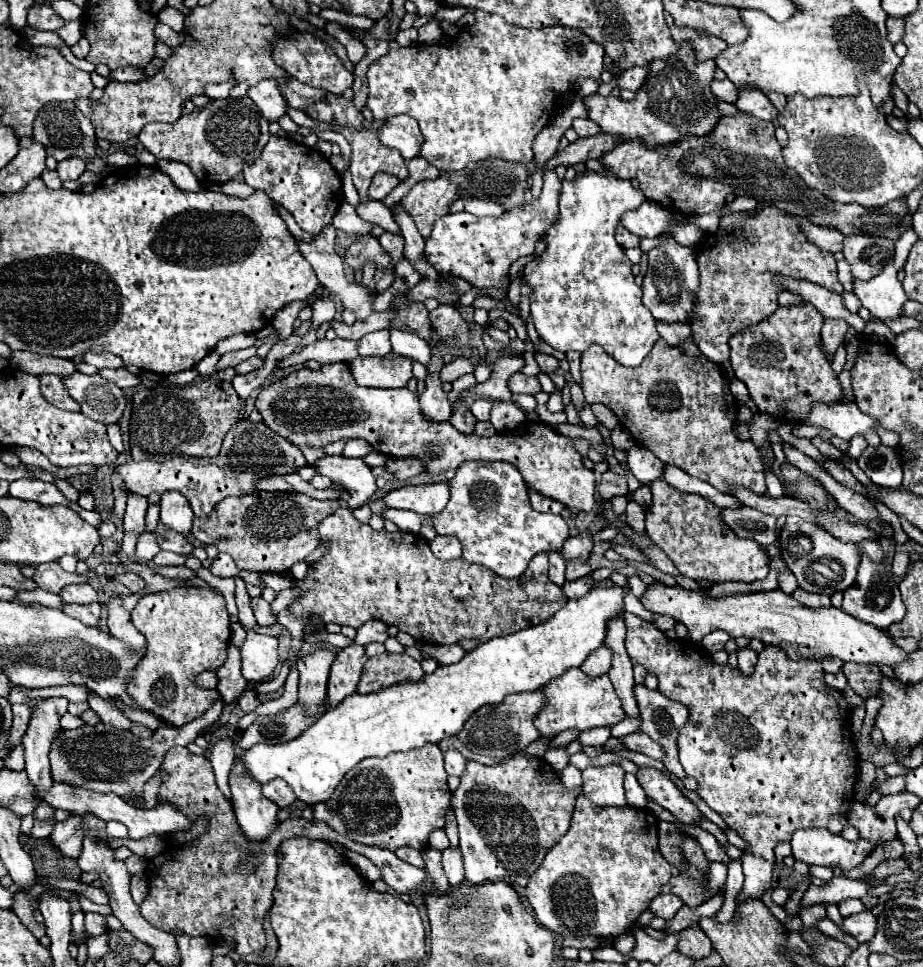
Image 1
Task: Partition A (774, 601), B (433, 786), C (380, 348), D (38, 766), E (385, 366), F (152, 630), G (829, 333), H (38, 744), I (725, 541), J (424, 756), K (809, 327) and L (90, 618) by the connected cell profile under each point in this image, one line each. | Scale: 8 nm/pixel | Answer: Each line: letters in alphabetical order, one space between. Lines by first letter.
A
B J
C
D H
E
F
G
I
K
L

